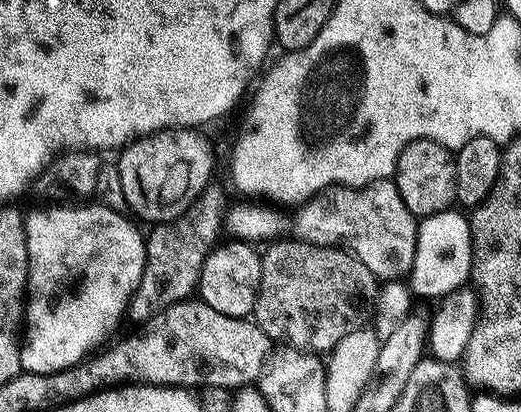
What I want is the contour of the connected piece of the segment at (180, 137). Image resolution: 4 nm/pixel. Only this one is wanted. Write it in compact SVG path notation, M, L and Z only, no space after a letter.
M164 128L121 149L118 184L129 211L139 221L150 220L151 225L156 225L175 220L198 201L198 195L211 183L214 152L200 133L198 128Z

